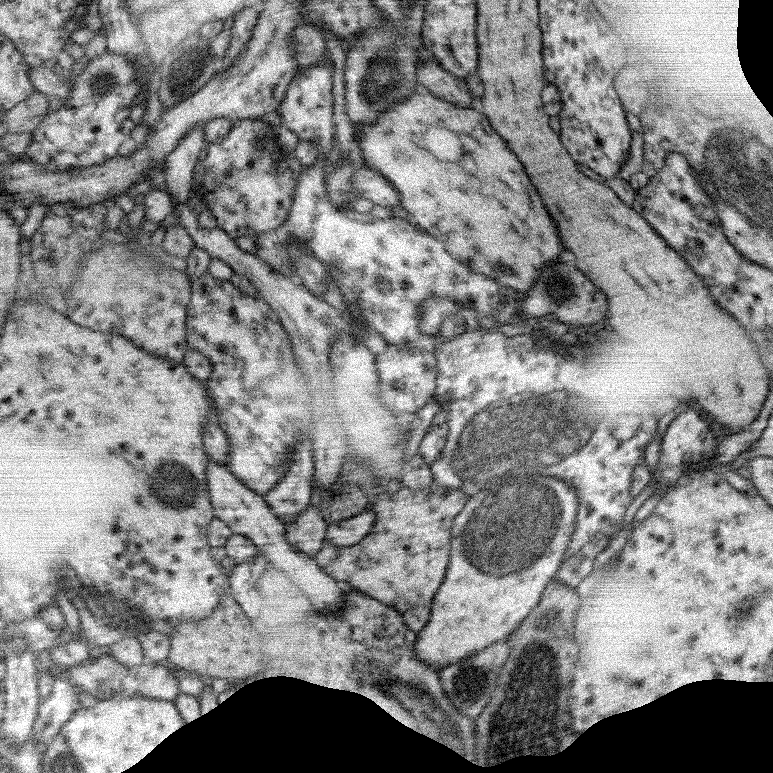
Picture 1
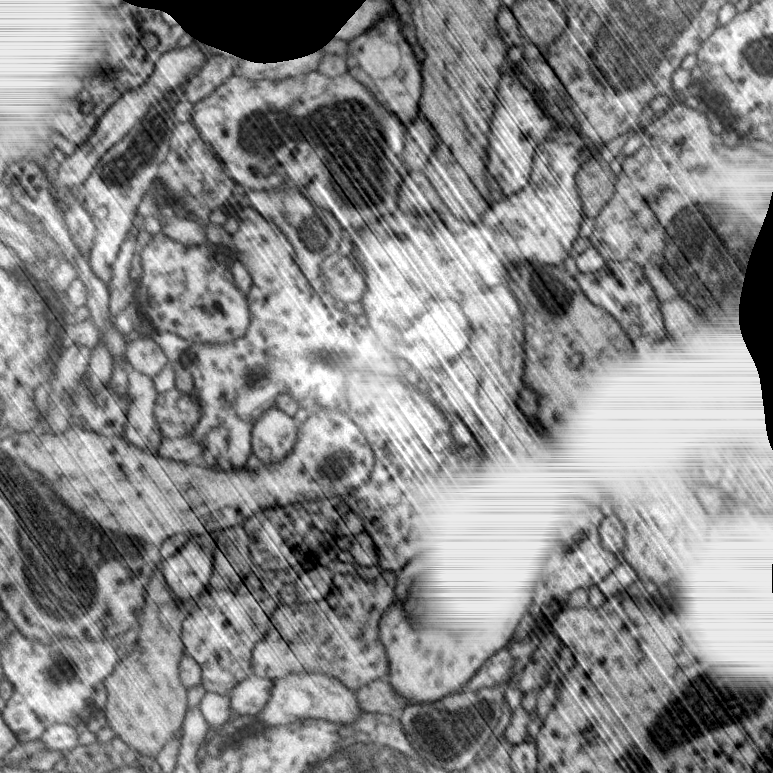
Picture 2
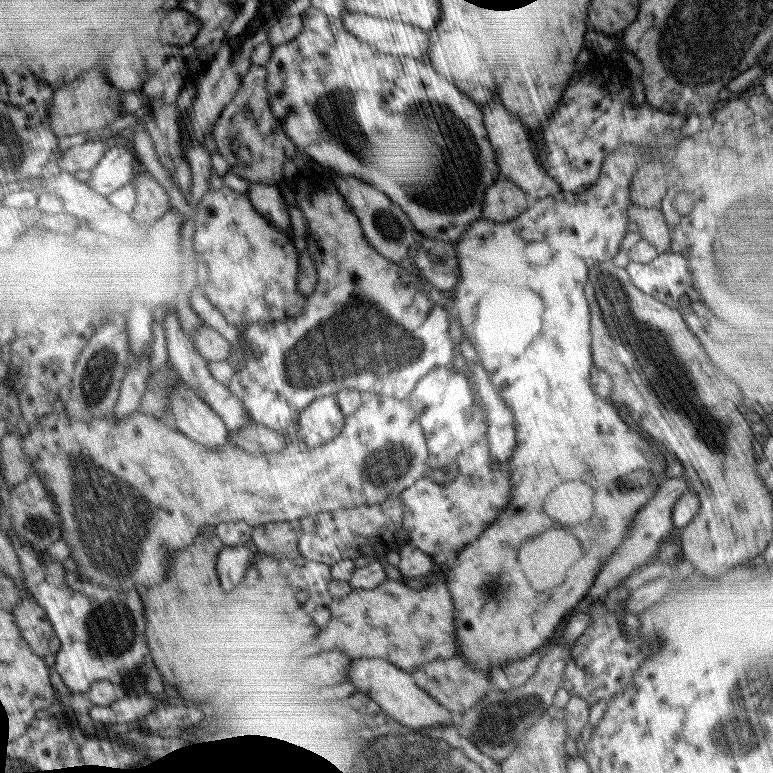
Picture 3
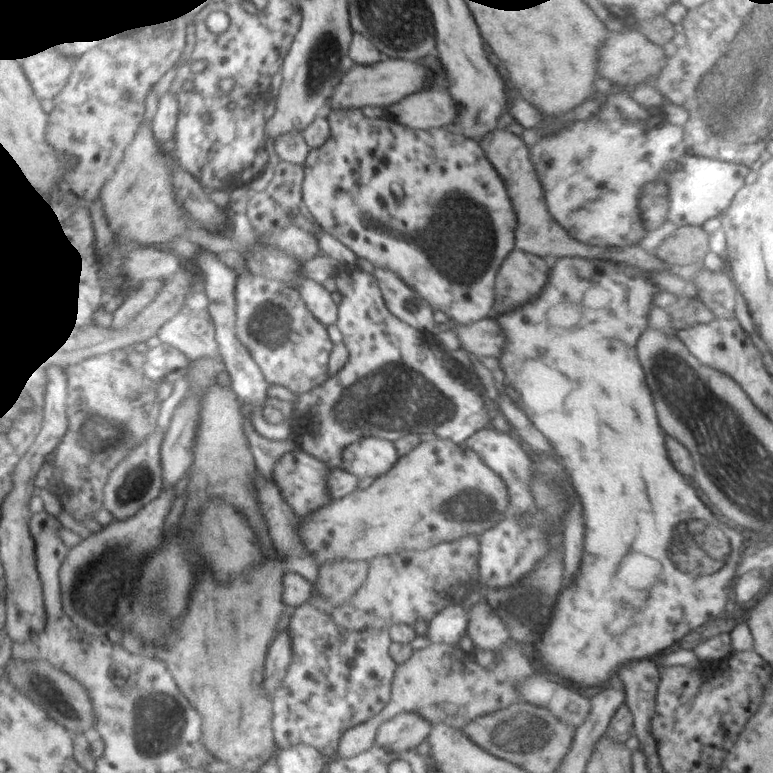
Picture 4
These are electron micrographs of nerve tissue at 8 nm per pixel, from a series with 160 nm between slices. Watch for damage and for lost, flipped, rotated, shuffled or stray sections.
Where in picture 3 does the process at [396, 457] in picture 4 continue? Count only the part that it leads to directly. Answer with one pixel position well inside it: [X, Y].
[323, 421]

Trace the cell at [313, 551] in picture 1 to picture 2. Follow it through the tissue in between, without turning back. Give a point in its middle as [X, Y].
[235, 562]

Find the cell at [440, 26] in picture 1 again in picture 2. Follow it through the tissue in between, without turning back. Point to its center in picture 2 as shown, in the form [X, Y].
[382, 60]

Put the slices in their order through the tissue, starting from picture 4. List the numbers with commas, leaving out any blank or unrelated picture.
4, 3, 2, 1

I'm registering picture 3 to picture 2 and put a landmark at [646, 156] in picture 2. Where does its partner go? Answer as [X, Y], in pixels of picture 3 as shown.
[715, 145]

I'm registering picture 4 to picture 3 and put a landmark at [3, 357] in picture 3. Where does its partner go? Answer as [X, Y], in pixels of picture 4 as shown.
[60, 447]

